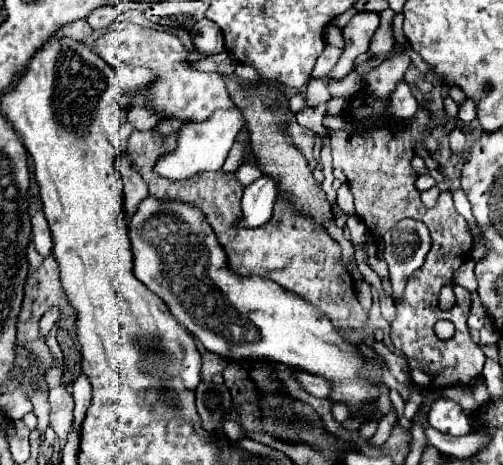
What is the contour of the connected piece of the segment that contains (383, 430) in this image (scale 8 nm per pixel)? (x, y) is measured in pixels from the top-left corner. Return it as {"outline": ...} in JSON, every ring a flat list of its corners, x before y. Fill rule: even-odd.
{"outline":[[395,411,387,413,387,415,381,419,381,423,379,423,379,427,377,427,377,433,375,433,375,437,371,439,371,443,373,443,373,445,381,445,383,441,387,441,387,437,389,437,395,421,397,421,397,413,395,413]]}

